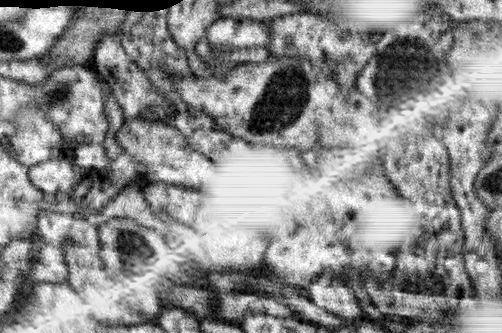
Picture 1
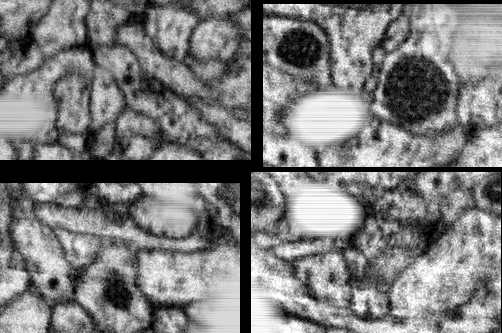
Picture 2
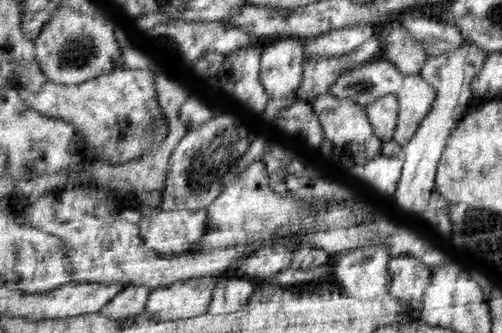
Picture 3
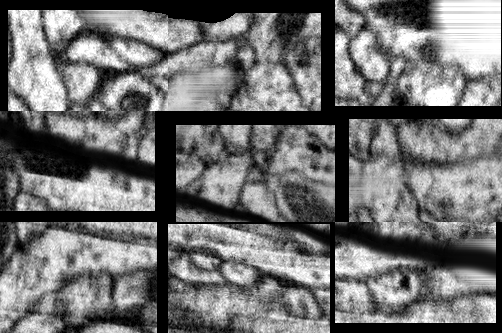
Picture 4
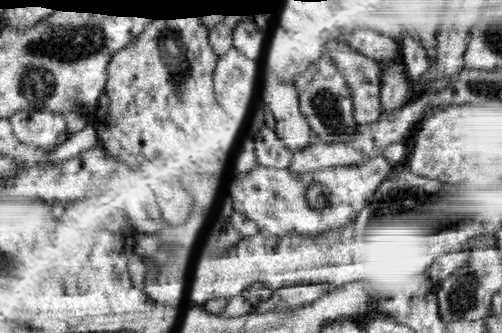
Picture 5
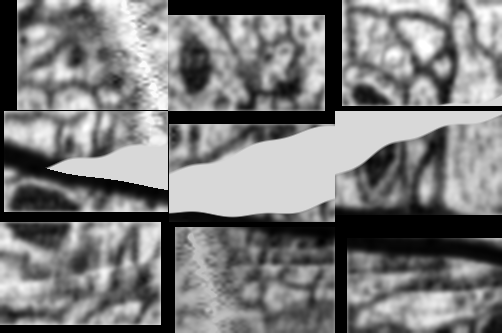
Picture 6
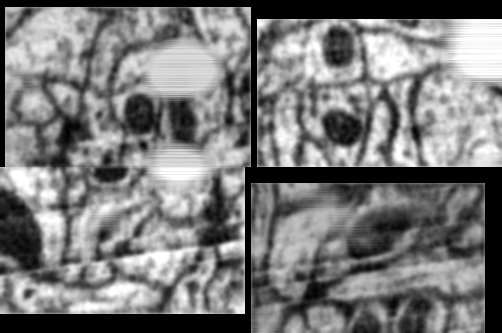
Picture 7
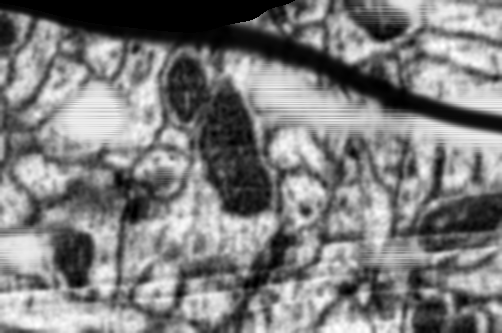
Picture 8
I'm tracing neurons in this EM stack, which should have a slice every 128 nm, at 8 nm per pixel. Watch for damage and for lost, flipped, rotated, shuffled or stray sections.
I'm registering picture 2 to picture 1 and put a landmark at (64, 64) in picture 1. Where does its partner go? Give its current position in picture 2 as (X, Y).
(61, 50)

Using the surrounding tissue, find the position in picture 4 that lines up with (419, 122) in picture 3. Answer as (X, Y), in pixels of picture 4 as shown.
(48, 121)

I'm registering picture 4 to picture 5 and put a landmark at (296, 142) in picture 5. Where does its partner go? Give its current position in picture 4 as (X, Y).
(143, 137)

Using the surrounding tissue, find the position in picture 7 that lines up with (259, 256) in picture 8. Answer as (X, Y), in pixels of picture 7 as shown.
(208, 233)

